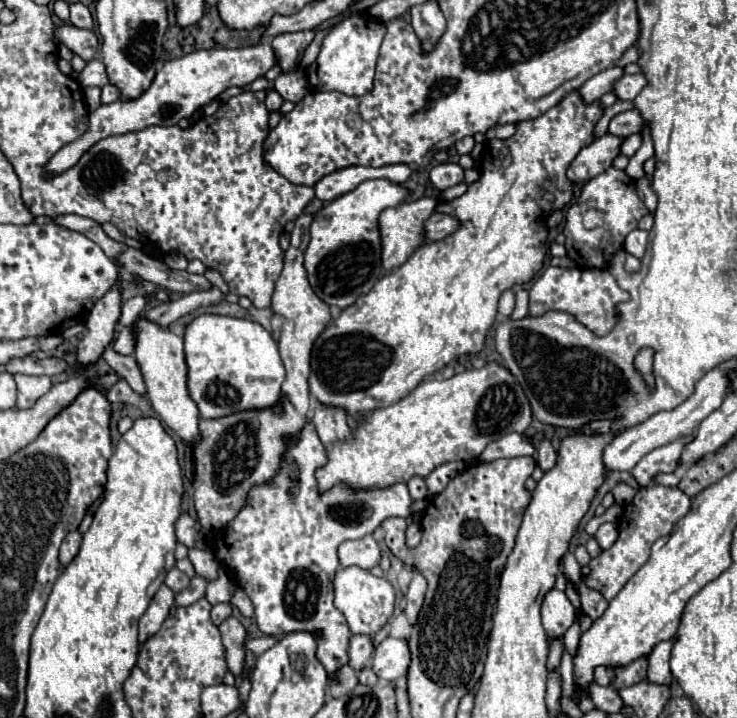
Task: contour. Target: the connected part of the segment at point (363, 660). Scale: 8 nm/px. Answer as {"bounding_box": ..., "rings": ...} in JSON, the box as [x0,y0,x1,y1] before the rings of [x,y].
{"bounding_box":[349,635,373,673],"rings":[[[351,635],[349,639],[349,665],[355,673],[359,673],[365,665],[369,665],[373,655],[373,643],[367,635]]]}

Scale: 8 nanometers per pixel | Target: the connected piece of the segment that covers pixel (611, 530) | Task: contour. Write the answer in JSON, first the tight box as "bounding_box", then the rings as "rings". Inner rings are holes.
{"bounding_box":[595,523,617,549],"rings":[[[603,523],[603,525],[597,529],[595,539],[597,539],[597,543],[601,545],[601,549],[609,549],[609,547],[615,543],[615,539],[617,539],[617,525],[615,525],[615,523]]]}

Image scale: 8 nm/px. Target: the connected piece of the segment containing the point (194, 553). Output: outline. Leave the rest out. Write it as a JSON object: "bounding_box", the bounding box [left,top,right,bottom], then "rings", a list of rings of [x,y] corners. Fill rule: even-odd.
{"bounding_box":[189,547,219,581],"rings":[[[193,547],[193,549],[189,549],[189,559],[195,565],[195,571],[197,571],[199,577],[203,577],[207,581],[215,581],[217,579],[219,561],[213,557],[213,553]]]}

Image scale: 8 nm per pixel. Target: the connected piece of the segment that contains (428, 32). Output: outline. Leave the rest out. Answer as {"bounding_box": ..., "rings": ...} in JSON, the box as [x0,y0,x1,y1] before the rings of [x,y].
{"bounding_box":[411,1,445,51],"rings":[[[427,1],[423,5],[411,7],[411,25],[421,41],[423,51],[433,51],[435,43],[443,37],[445,31],[445,17],[437,1]]]}

